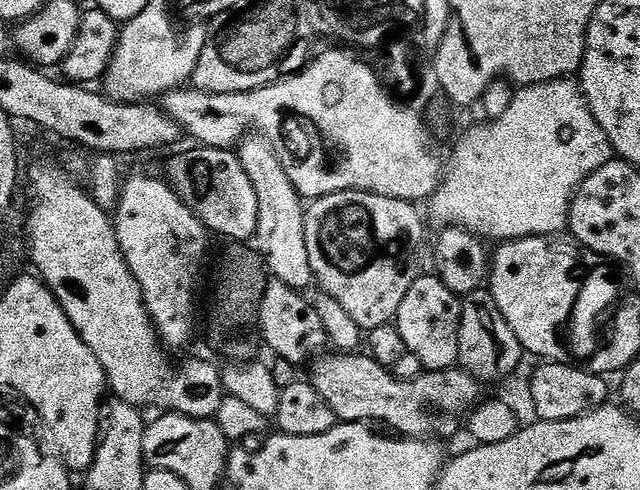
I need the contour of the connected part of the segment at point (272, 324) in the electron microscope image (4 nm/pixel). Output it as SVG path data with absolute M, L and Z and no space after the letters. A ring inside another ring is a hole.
M271 279L266 282L263 299L259 302L257 329L262 344L266 348L268 345L277 356L284 357L291 365L299 365L307 360L310 362L316 355L322 354L329 337L329 330L322 325L314 304L303 297L306 296L300 290Z

